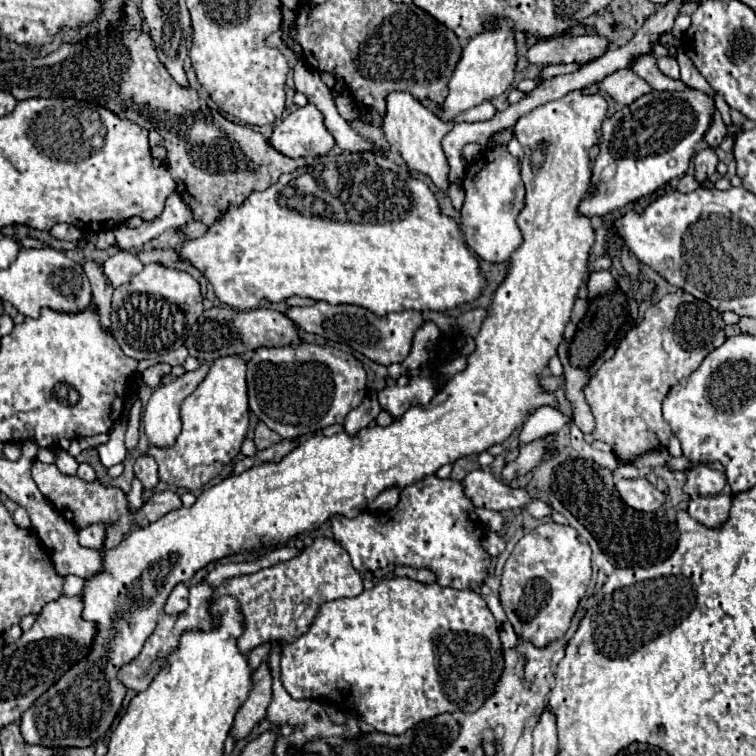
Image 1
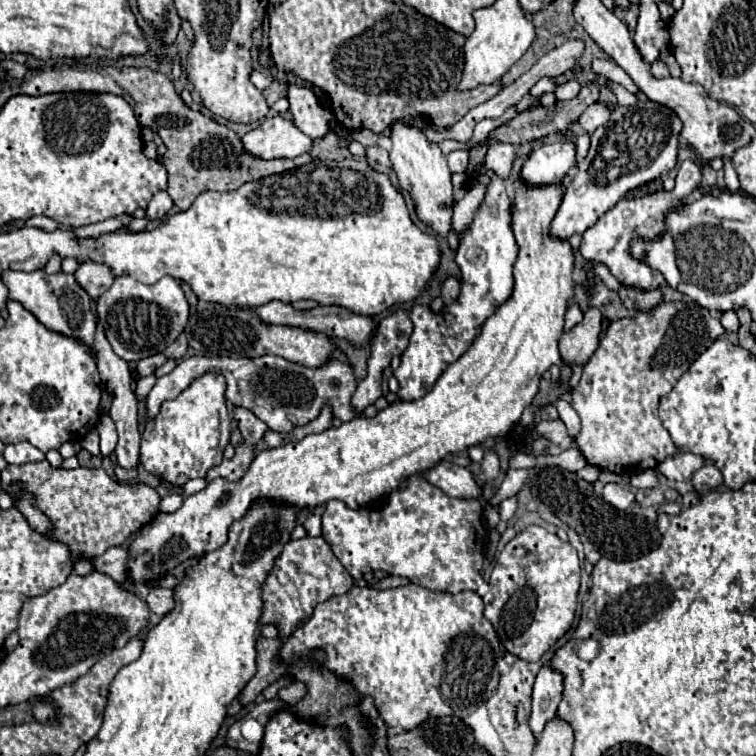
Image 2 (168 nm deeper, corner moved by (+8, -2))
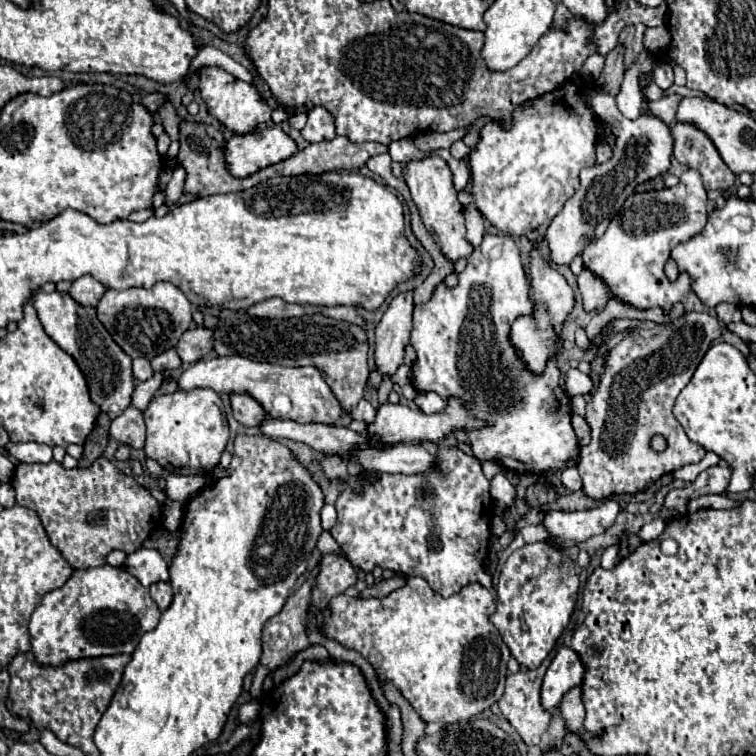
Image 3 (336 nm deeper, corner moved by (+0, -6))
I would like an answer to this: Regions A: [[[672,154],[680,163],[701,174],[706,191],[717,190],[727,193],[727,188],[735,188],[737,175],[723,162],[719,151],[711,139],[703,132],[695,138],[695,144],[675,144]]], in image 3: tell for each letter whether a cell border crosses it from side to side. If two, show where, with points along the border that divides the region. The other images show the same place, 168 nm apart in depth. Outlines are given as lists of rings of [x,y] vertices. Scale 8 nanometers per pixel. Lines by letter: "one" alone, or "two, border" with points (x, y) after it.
A: one

